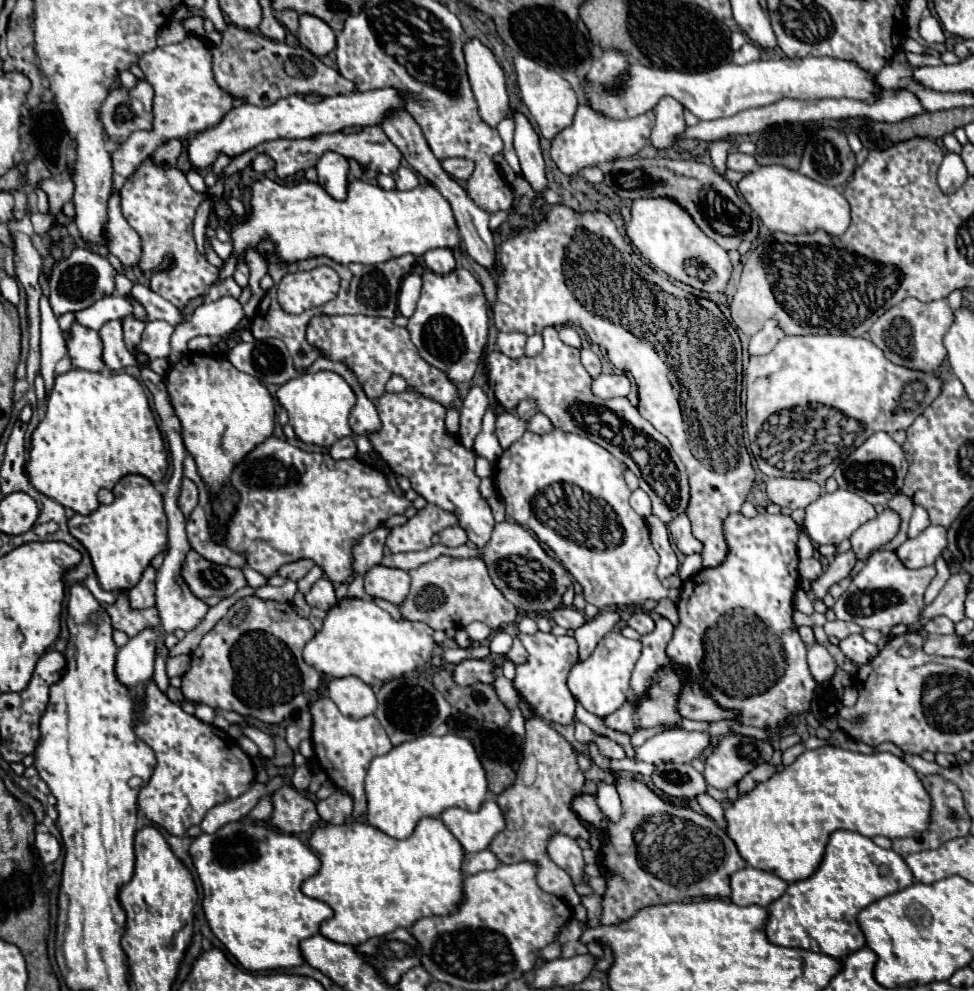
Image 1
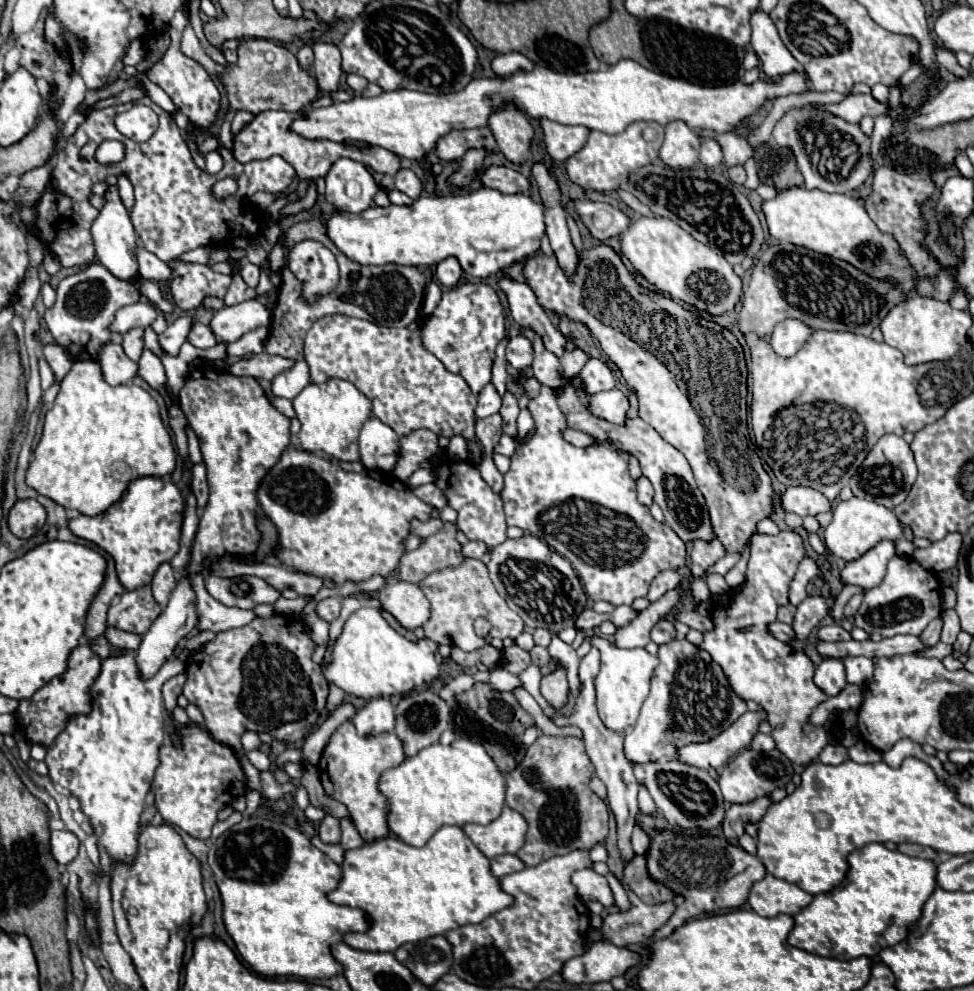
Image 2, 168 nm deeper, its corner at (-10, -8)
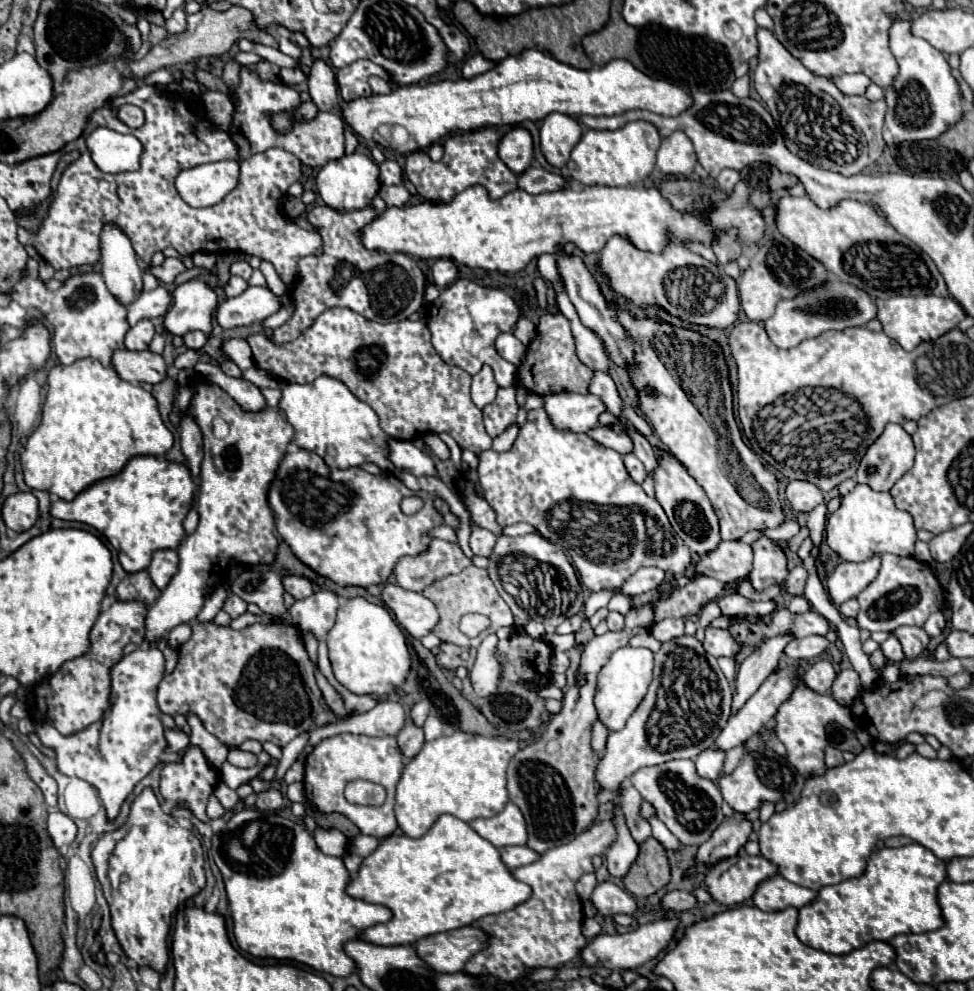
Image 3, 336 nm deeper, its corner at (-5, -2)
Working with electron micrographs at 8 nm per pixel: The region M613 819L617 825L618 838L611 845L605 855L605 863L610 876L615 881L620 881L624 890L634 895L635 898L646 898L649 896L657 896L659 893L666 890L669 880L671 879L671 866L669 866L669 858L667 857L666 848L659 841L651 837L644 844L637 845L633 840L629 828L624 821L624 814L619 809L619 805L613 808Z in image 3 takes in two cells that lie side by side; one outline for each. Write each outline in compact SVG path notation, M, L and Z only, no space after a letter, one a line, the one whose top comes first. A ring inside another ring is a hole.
M619 805L613 808L613 819L617 825L618 838L615 843L611 845L605 855L605 863L610 876L615 881L620 881L627 875L631 865L637 859L639 852L639 845L633 840L629 828L624 821L624 814L619 809Z
M653 837L639 845L637 859L620 880L625 891L638 899L657 896L657 890L660 890L659 893L666 890L671 879L671 866L665 849Z

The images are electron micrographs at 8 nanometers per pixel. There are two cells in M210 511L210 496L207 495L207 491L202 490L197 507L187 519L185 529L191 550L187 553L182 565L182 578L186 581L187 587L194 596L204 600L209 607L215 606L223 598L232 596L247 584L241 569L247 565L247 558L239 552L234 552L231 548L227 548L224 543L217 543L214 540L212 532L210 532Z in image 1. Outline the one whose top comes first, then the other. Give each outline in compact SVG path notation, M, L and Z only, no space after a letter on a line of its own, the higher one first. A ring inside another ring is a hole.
M202 490L199 495L199 503L187 519L186 533L191 545L191 550L196 551L202 558L211 563L235 568L244 568L247 565L245 555L227 548L224 543L217 543L210 532L211 511L210 496Z
M194 550L187 553L182 565L182 578L187 587L209 607L244 588L247 584L244 576L242 569L211 563Z

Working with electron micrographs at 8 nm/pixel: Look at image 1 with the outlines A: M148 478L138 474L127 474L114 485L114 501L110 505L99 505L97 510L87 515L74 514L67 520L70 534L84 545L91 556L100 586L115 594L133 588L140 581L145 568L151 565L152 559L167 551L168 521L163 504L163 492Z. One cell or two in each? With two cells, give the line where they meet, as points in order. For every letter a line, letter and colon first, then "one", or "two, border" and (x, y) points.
A: one

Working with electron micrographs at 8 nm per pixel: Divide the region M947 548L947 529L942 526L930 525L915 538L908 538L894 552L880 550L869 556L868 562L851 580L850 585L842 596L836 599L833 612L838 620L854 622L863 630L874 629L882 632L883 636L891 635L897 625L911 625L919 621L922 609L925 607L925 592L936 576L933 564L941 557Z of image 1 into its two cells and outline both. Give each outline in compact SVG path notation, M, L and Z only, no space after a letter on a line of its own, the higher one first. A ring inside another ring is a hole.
M930 525L915 538L908 538L895 551L907 568L933 566L947 548L947 529Z
M880 550L869 556L868 562L851 580L850 585L842 596L836 599L833 612L838 620L854 622L863 630L874 629L882 632L883 636L891 635L893 627L897 625L911 625L919 621L922 609L925 607L925 592L931 584L932 579L936 576L936 570L933 566L923 568L907 568L903 562L898 559L896 551Z

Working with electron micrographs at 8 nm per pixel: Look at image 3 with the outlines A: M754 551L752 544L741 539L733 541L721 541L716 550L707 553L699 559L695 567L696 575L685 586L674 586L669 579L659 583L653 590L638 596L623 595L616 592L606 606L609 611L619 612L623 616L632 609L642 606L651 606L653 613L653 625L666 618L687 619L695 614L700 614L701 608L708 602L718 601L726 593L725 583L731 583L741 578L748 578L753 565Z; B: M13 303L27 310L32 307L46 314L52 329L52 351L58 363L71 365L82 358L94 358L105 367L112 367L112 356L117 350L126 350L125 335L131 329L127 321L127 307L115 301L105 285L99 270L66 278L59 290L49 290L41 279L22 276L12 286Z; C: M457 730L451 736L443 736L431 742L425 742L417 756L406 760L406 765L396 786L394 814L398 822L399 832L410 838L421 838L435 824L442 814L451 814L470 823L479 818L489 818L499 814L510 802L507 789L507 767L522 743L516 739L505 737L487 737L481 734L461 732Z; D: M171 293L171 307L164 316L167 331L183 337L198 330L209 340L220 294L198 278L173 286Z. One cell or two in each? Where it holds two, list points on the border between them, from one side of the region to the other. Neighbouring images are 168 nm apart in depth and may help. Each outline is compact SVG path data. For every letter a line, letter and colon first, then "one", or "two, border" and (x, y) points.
A: two, border (696, 575), (708, 575), (724, 583)
B: one
C: one
D: one

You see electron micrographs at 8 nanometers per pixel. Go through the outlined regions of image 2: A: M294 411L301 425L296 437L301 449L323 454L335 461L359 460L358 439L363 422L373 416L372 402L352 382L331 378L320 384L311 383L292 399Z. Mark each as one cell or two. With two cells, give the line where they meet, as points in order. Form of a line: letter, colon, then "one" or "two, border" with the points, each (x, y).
A: one

